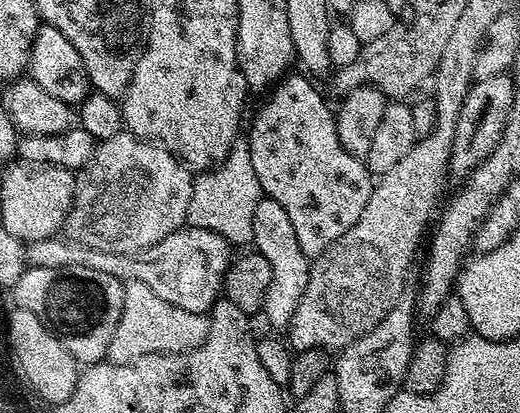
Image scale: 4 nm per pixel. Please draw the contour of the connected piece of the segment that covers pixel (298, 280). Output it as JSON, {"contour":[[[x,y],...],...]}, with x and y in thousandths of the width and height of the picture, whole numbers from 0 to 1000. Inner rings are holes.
{"contour":[[[504,475],[498,501],[490,501],[485,591],[492,610],[502,613],[513,637],[521,637],[521,695],[513,695],[506,768],[529,794],[554,799],[556,777],[567,763],[567,743],[575,743],[575,724],[583,724],[598,632],[587,620],[583,598],[575,598],[575,579],[567,579],[567,550],[560,550],[560,528],[554,525],[552,511],[544,511],[537,492],[513,475]]]}

